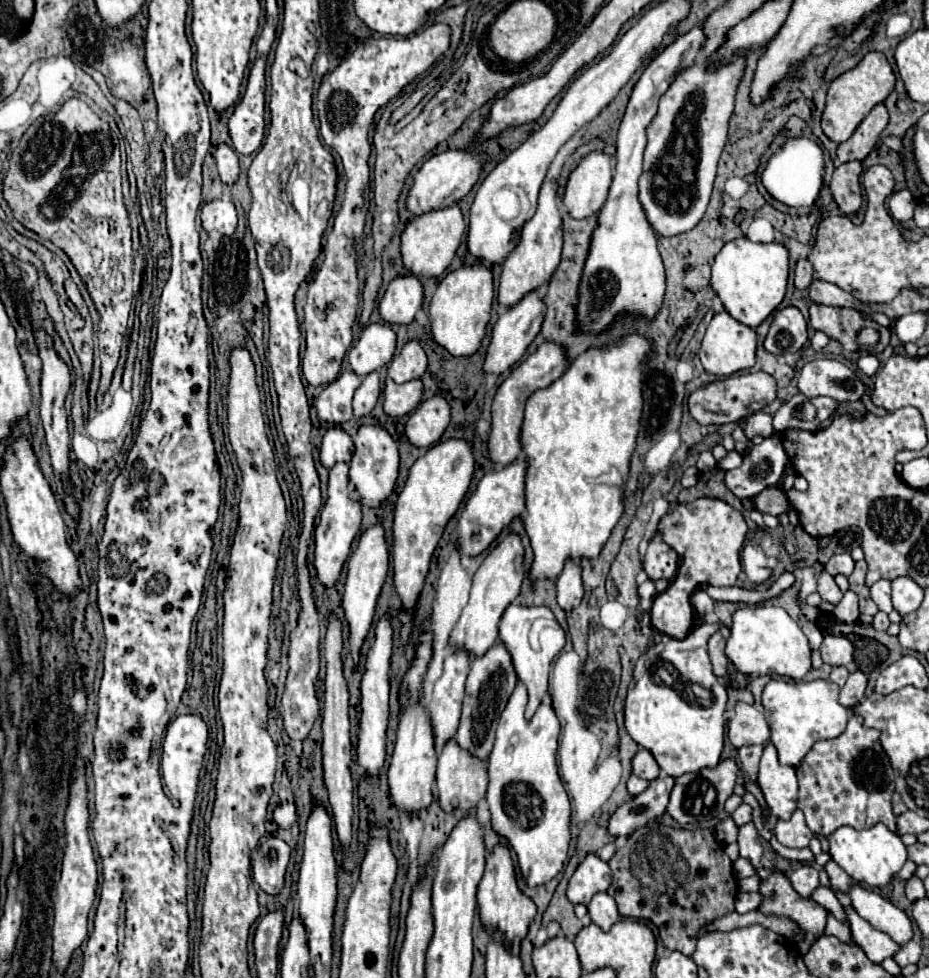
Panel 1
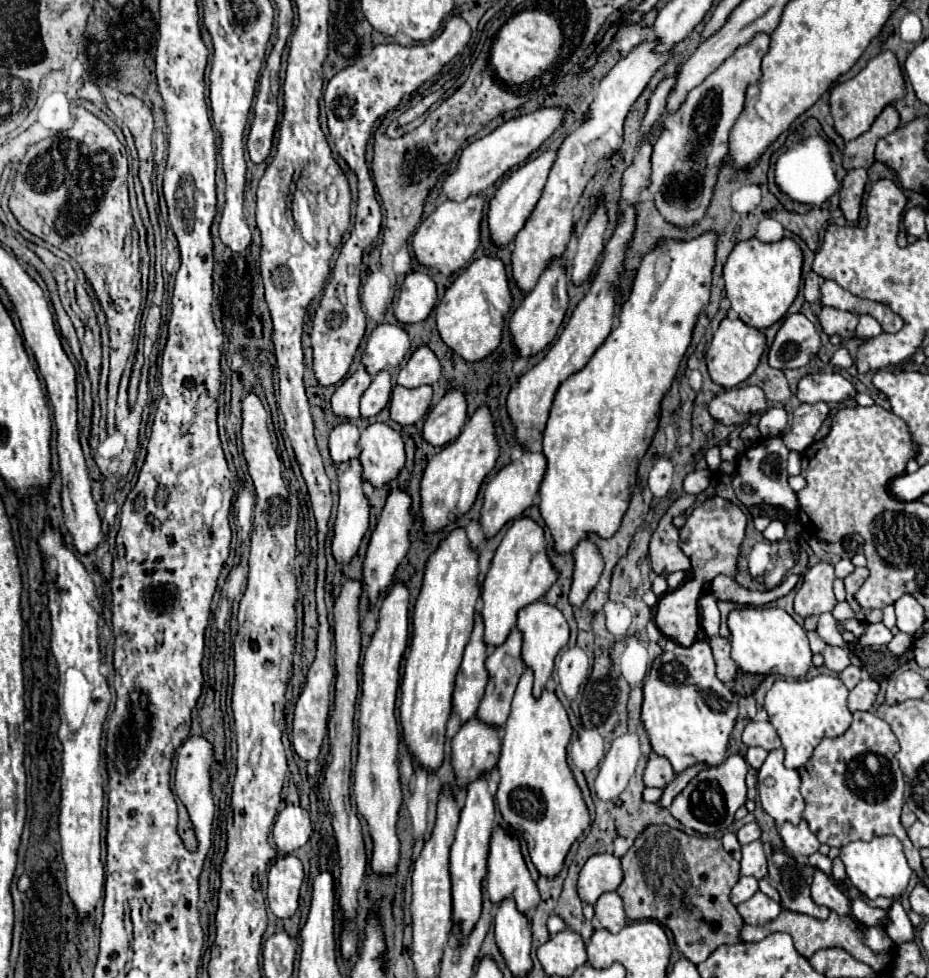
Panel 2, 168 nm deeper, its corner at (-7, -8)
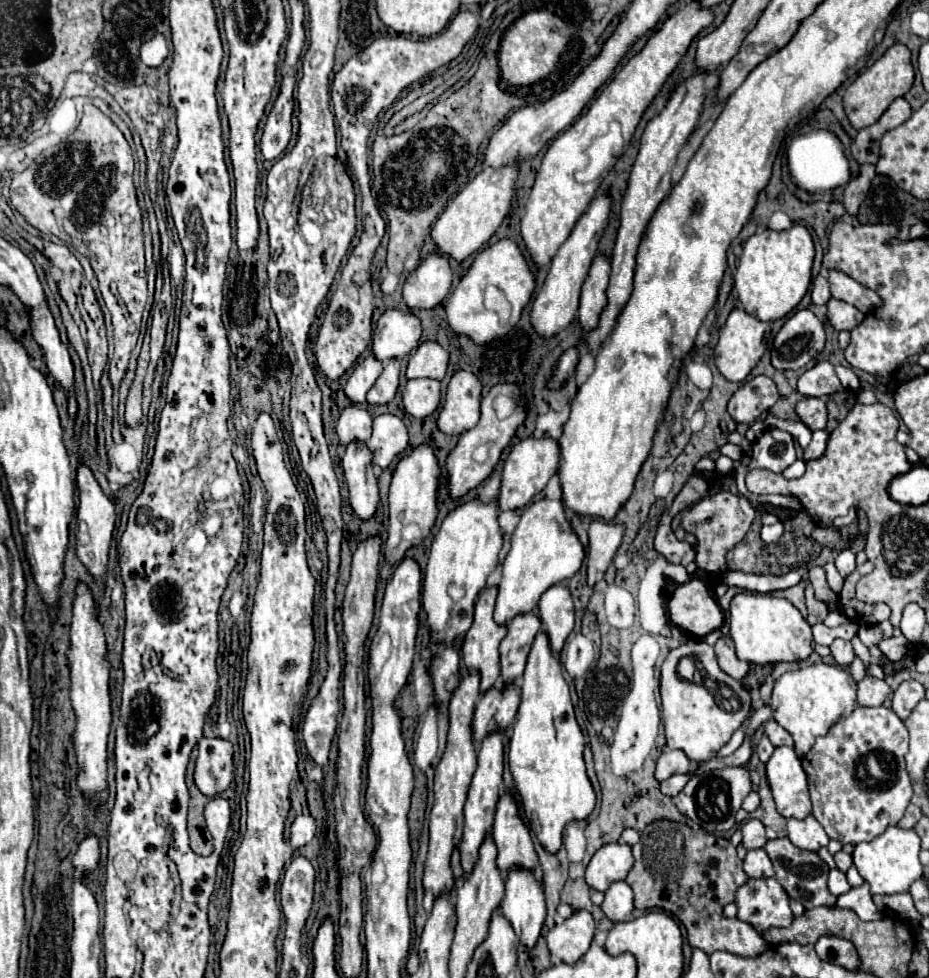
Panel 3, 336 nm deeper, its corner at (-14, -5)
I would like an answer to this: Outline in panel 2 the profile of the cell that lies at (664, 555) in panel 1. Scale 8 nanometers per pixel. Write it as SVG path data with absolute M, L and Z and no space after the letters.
M684 493L668 507L664 517L660 519L656 531L650 539L650 561L652 561L654 573L668 577L674 571L688 571L690 569L688 557L678 547L678 529L672 525L672 517L680 515L694 501L696 501L696 495Z

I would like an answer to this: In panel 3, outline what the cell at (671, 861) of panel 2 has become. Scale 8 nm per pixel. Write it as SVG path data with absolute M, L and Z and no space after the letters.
M657 820L641 832L639 846L641 860L633 864L625 878L635 892L637 910L659 908L673 914L685 926L691 948L699 948L705 954L727 950L739 956L759 956L767 950L769 944L763 942L761 934L751 924L723 914L723 908L735 900L735 890L749 880L741 868L743 862L737 858L735 846L729 840L703 830L693 830L687 824Z

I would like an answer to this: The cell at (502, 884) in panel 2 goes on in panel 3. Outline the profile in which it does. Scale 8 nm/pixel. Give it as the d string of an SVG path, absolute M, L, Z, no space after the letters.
M503 794L499 798L491 836L499 850L497 866L503 876L507 876L507 872L515 868L523 868L531 872L537 868L539 860L533 850L531 834L523 824L517 804L509 794Z

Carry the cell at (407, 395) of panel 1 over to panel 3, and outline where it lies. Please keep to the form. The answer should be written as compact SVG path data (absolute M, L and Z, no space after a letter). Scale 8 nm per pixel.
M421 378L409 380L403 390L403 406L405 412L415 418L425 418L433 414L441 402L441 386L437 380Z

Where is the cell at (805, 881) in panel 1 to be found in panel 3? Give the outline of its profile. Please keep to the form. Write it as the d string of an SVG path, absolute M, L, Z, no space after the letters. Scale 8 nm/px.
M837 868L829 872L829 882L827 882L827 886L829 886L829 892L831 892L833 896L839 896L839 894L845 894L847 890L851 890L845 874L843 874L841 870L837 870Z

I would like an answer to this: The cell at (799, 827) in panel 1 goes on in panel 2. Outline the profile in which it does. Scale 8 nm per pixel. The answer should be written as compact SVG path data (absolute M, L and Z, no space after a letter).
M800 821L798 825L792 825L792 823L784 823L780 827L780 837L786 845L786 849L792 853L792 855L798 855L798 857L810 857L814 851L818 851L820 847L820 841L816 839L816 835L808 829L808 823L806 821Z

